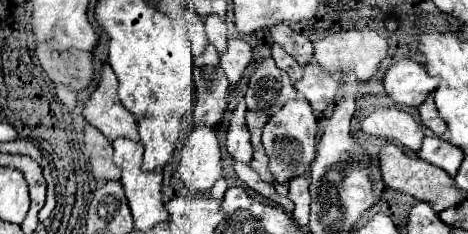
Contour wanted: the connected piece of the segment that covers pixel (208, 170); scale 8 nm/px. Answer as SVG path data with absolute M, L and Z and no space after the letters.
M204 124L194 126L180 162L180 178L192 194L206 194L222 178L222 154L216 132Z

